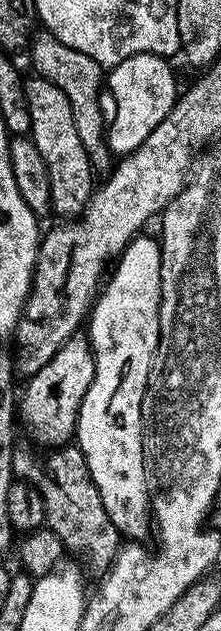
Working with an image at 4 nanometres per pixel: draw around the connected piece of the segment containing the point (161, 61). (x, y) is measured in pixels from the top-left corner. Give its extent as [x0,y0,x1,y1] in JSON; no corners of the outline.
[107,53,177,156]

